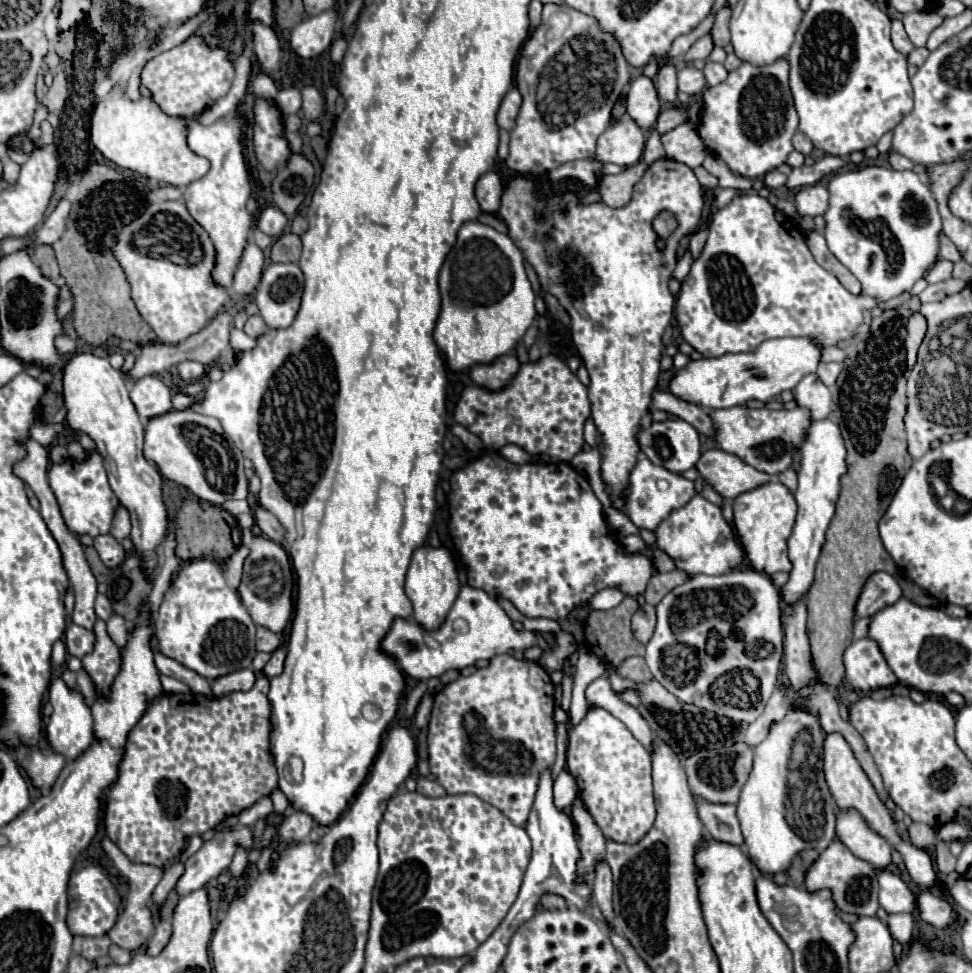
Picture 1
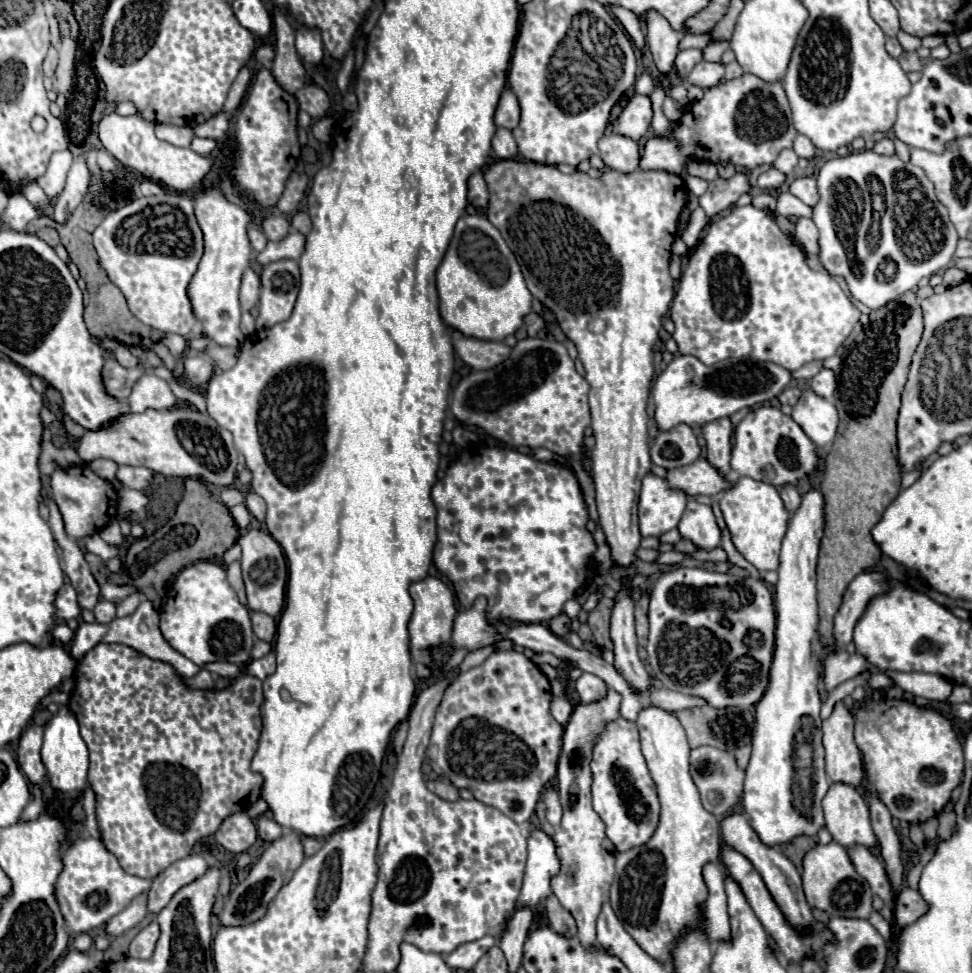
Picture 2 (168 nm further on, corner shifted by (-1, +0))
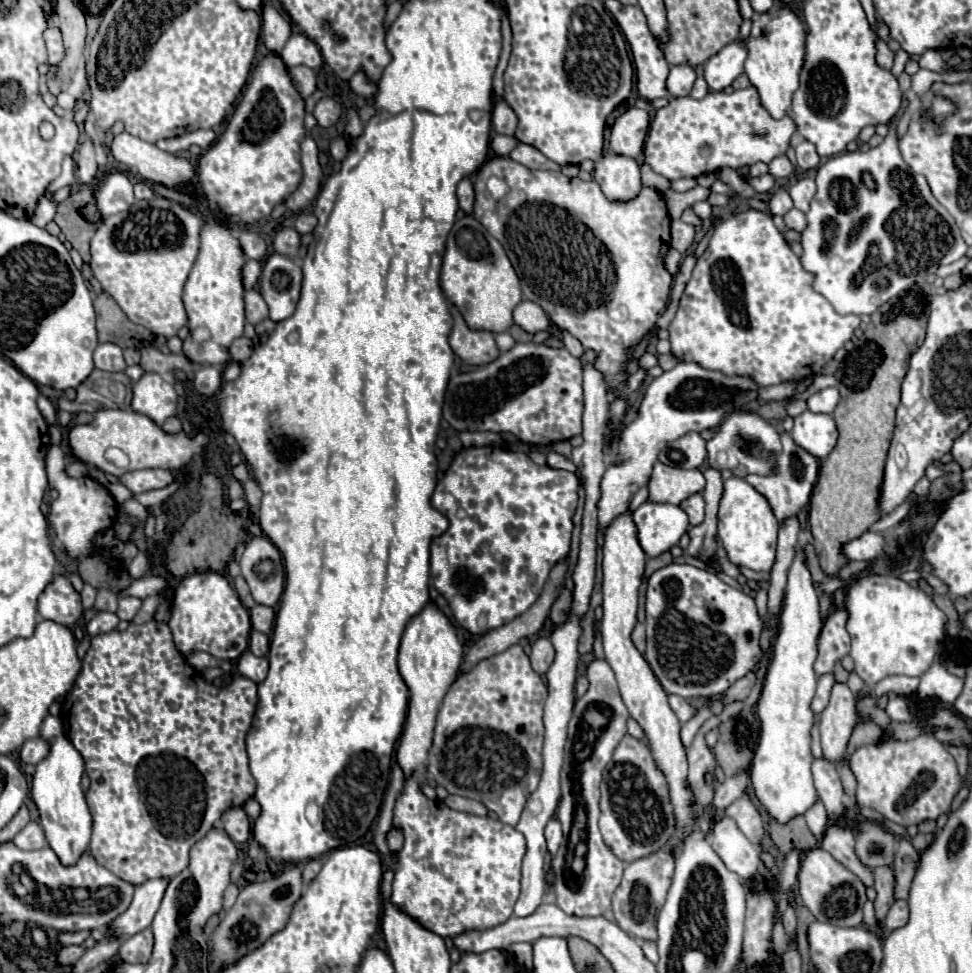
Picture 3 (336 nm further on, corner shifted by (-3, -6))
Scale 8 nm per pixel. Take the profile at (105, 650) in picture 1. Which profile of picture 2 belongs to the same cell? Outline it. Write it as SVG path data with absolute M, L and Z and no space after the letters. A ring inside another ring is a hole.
M96 644L84 658L80 658L76 672L74 672L74 688L70 692L70 702L68 708L76 712L76 720L80 724L80 736L84 738L88 750L90 750L90 770L88 770L88 782L96 794L96 820L100 826L100 838L102 844L112 852L120 866L138 878L154 878L158 872L174 864L176 860L188 856L192 852L192 846L202 840L212 836L222 820L234 812L248 810L258 798L262 790L262 776L254 774L250 770L250 760L258 748L258 738L262 730L262 718L260 718L260 704L262 704L262 682L250 674L242 674L234 680L224 690L196 690L188 688L182 682L182 676L162 660L152 660L138 650L124 646L124 644Z

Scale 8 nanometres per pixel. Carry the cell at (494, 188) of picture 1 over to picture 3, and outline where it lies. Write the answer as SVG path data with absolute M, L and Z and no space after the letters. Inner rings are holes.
M464 178L460 184L458 184L458 202L460 202L460 208L466 212L466 214L472 214L474 210L474 184Z

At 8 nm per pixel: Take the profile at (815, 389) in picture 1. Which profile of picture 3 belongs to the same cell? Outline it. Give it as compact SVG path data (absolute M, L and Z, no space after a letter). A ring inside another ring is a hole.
M806 410L794 418L792 438L818 460L824 460L836 446L838 428L830 414L816 414Z

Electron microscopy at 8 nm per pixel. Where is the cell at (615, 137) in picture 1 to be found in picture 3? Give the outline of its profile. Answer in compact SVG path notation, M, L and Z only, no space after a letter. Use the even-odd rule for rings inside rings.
M608 152L596 162L594 180L602 186L602 192L610 200L634 198L634 194L642 188L640 164L630 156Z

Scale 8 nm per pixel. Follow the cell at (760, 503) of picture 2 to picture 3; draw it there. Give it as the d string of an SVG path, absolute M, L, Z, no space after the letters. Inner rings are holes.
M728 478L724 482L724 496L718 510L718 536L728 552L728 560L756 572L770 572L776 562L778 520L768 500L752 488L744 478Z

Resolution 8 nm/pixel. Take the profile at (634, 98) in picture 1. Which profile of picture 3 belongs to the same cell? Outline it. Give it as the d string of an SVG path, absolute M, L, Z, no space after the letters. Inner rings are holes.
M640 108L626 110L612 126L612 142L610 142L612 152L636 158L644 148L648 126L650 114L646 110Z

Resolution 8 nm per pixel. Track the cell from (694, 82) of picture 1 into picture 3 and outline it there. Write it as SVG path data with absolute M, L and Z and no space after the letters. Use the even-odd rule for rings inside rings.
M732 42L724 46L716 56L712 56L704 66L704 80L710 90L724 90L728 88L744 68L746 60L746 46L744 42Z

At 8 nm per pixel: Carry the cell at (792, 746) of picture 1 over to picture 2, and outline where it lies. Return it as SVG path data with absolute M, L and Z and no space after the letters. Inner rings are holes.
M810 490L808 494L802 496L802 504L796 510L796 514L790 518L788 532L782 542L782 552L780 552L780 568L778 568L778 582L774 590L774 608L776 608L776 640L774 640L774 658L772 658L772 668L770 668L770 682L768 688L762 696L762 700L756 704L756 728L752 736L752 756L746 768L746 780L744 780L744 798L742 806L746 816L750 818L752 828L758 832L764 844L768 846L778 846L782 842L790 842L792 838L800 834L816 836L818 830L824 826L824 812L822 812L822 798L830 788L830 782L824 772L824 748L822 748L822 730L820 730L820 694L818 694L818 684L820 684L820 640L818 640L818 606L816 606L816 560L818 560L818 546L822 540L822 530L824 530L824 498L818 490Z

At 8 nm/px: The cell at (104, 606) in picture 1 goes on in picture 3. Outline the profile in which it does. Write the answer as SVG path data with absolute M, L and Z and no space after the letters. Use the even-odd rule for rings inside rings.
M98 612L86 626L88 634L90 636L98 636L98 634L106 634L106 632L112 632L118 624L118 616L112 614L112 612Z

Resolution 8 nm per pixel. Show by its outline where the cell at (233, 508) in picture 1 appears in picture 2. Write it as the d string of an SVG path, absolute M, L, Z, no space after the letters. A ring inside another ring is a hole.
M224 488L222 490L222 502L228 506L228 508L232 508L232 506L236 506L236 504L242 504L244 502L244 494L238 490L238 488Z

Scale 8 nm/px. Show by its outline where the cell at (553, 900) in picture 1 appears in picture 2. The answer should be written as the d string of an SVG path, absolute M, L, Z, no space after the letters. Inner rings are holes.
M548 896L544 908L554 932L560 932L560 936L576 936L576 922L572 920L572 914L560 906L556 896Z

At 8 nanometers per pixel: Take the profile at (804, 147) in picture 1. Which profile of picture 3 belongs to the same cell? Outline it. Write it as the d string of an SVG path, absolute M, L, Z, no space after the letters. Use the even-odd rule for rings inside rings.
M804 140L804 142L800 142L800 144L796 146L796 160L798 160L798 166L800 166L802 170L810 170L810 168L816 168L816 166L818 166L820 156L818 156L814 144Z

